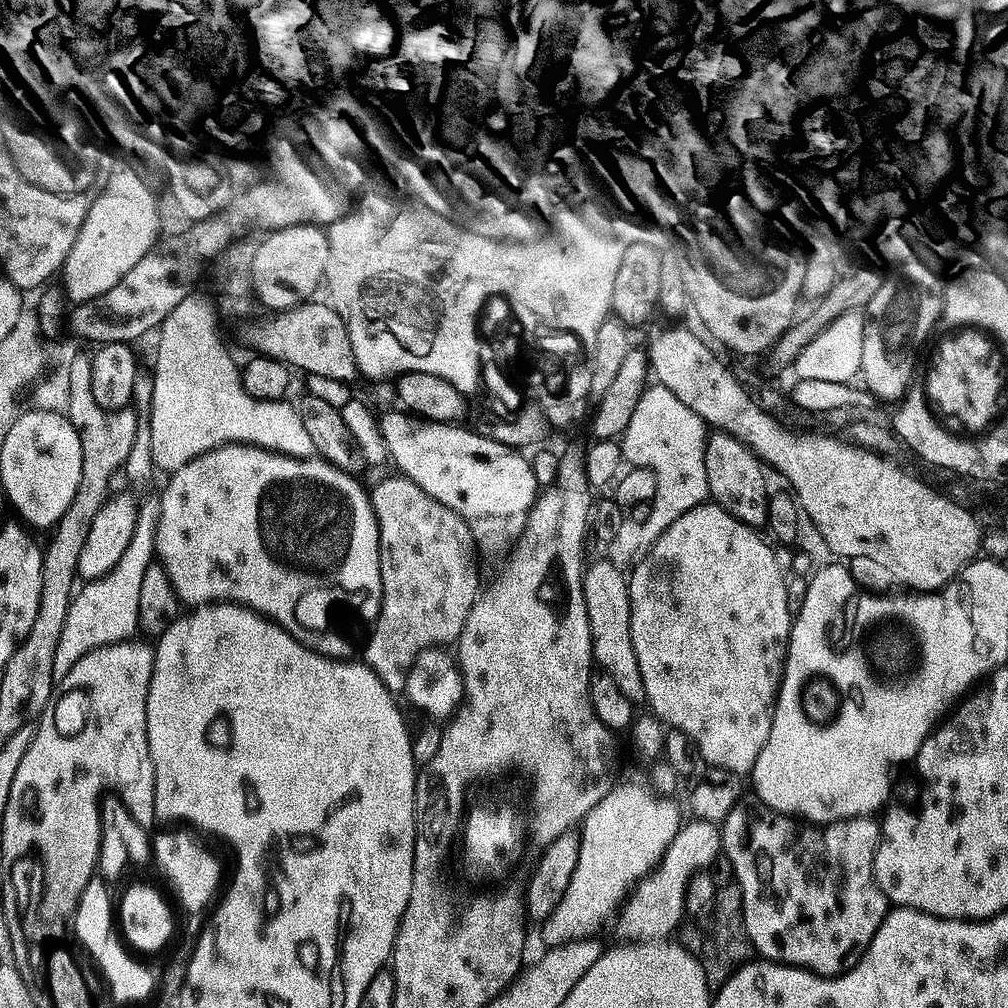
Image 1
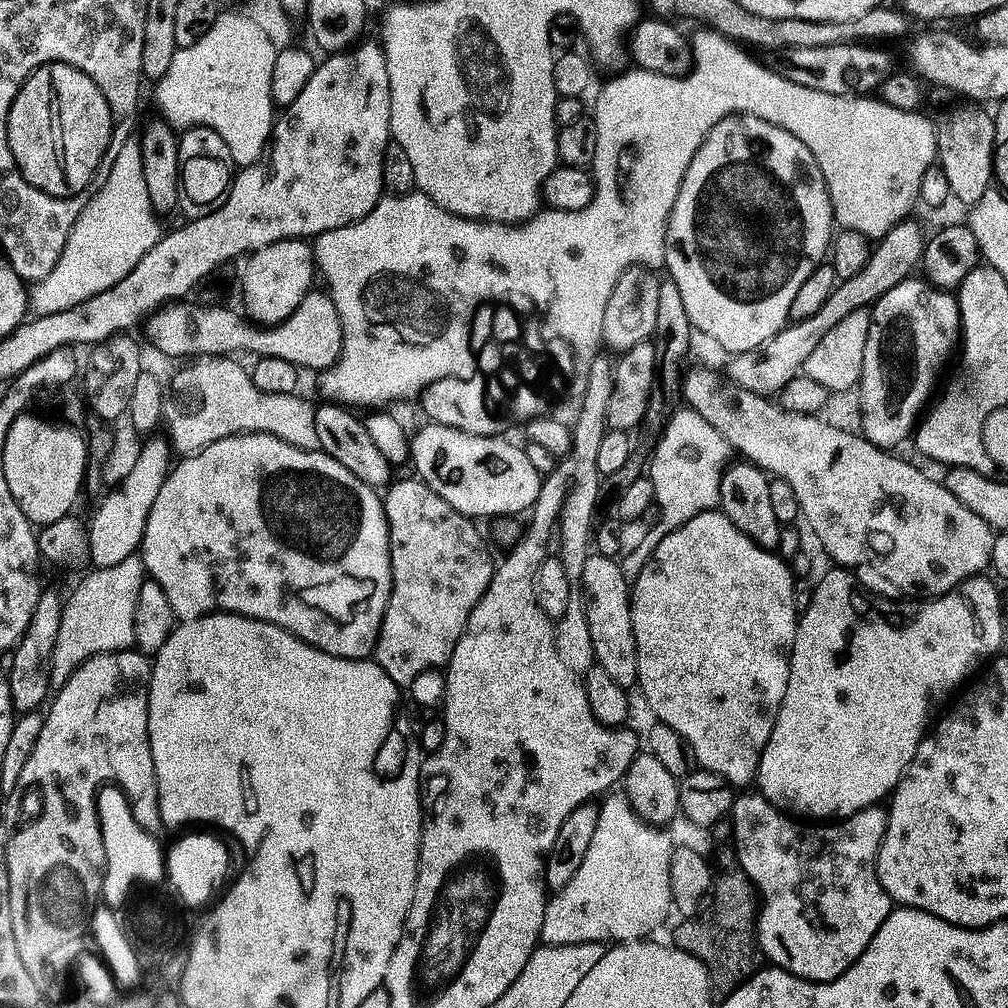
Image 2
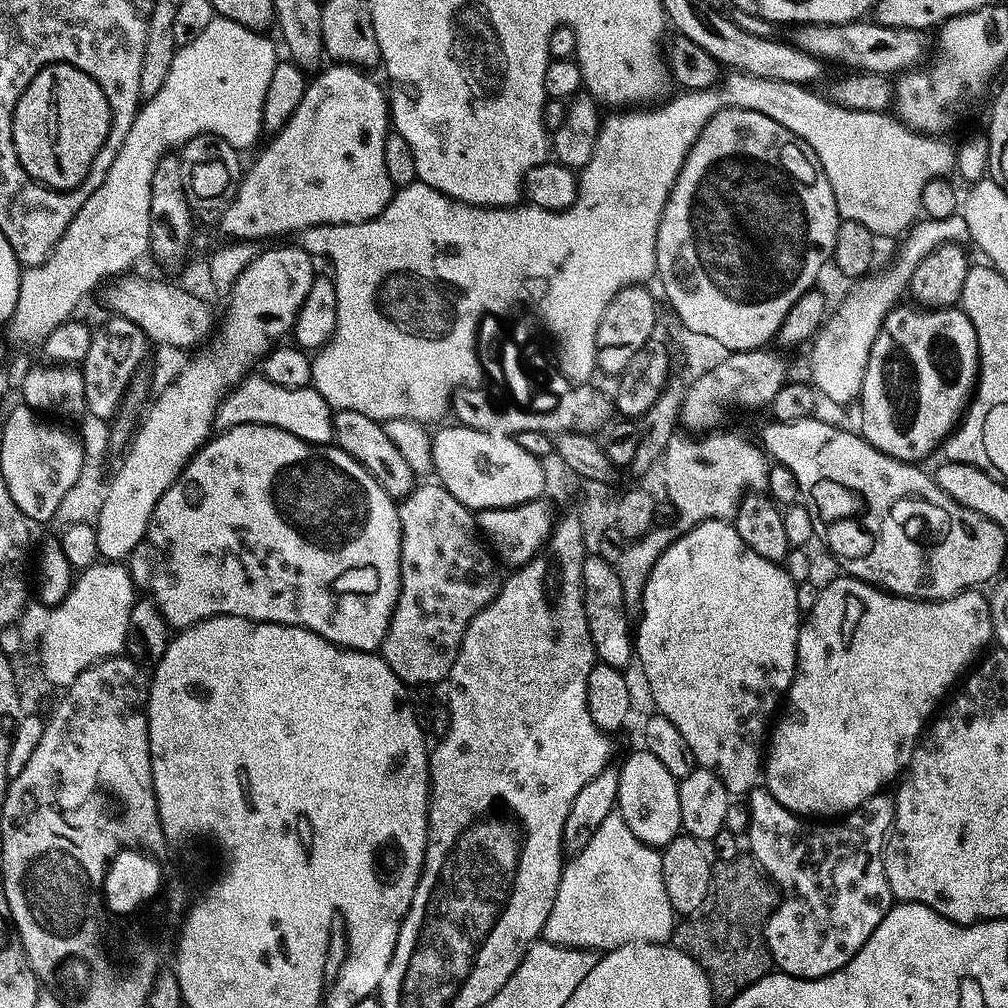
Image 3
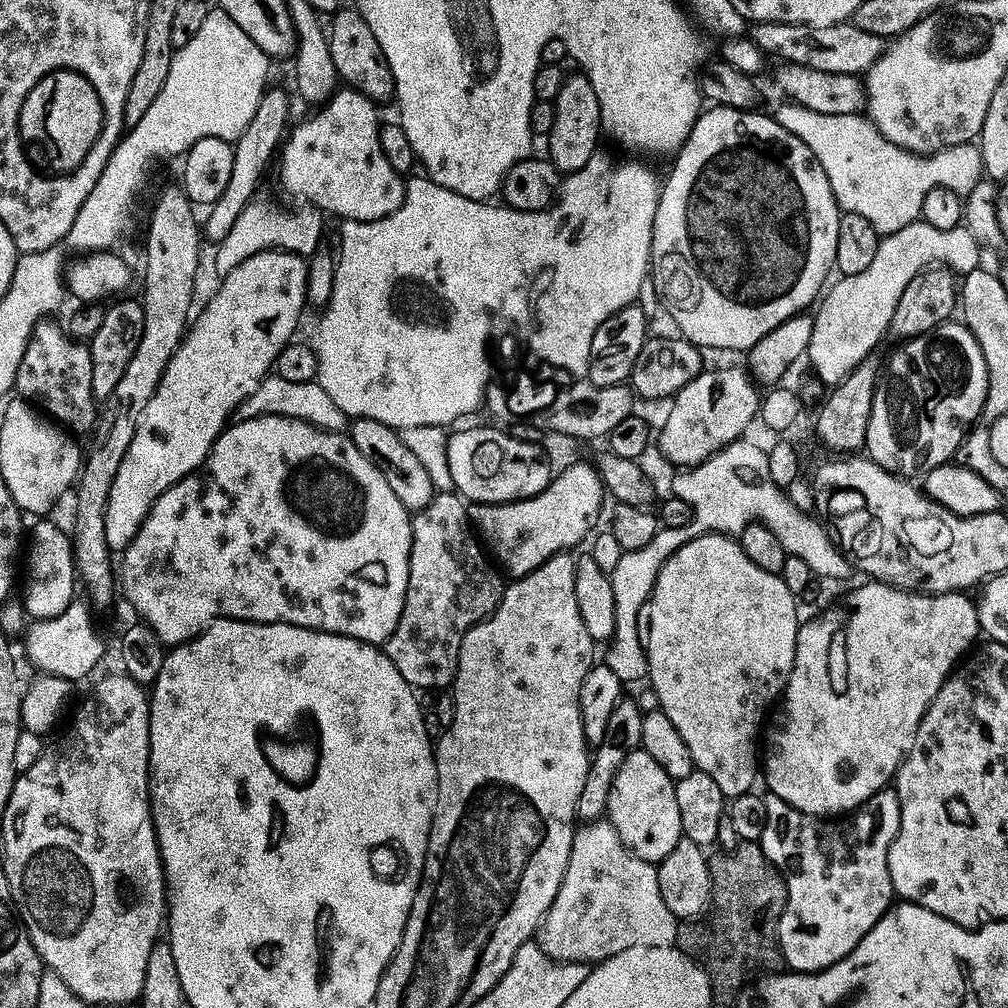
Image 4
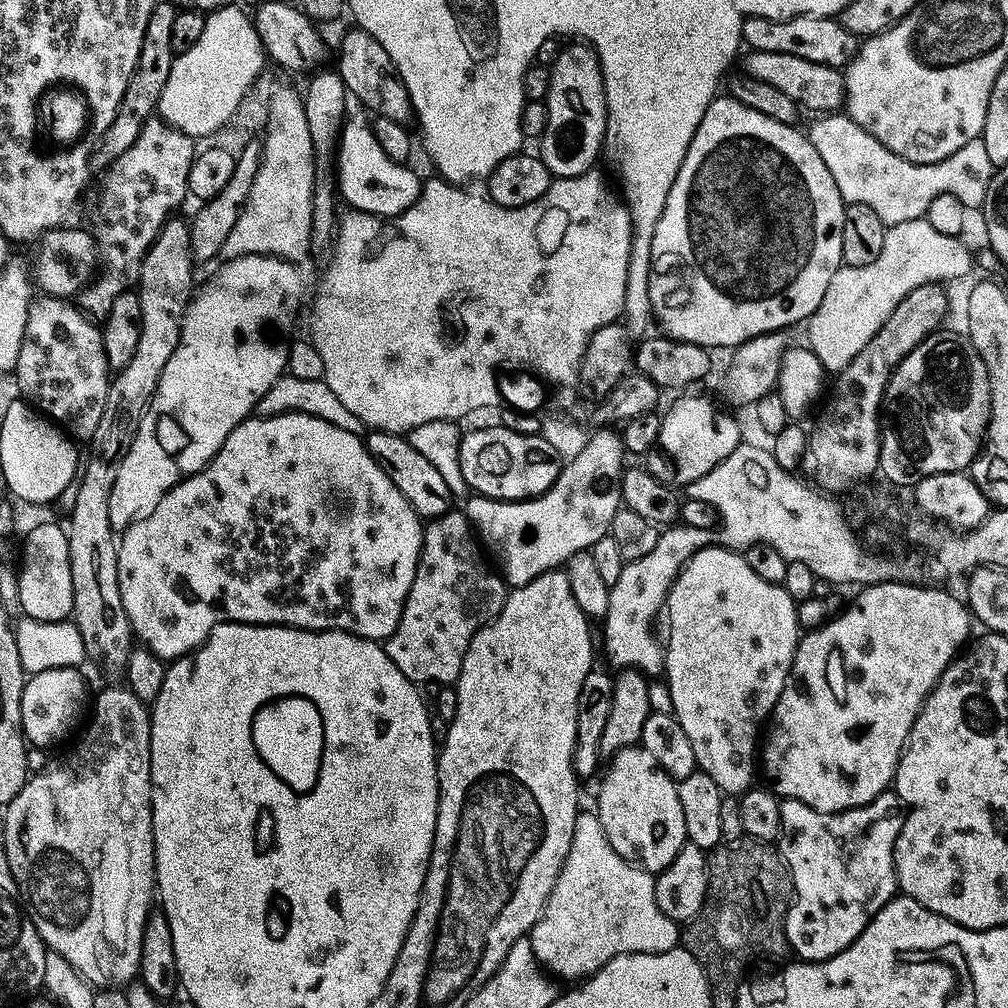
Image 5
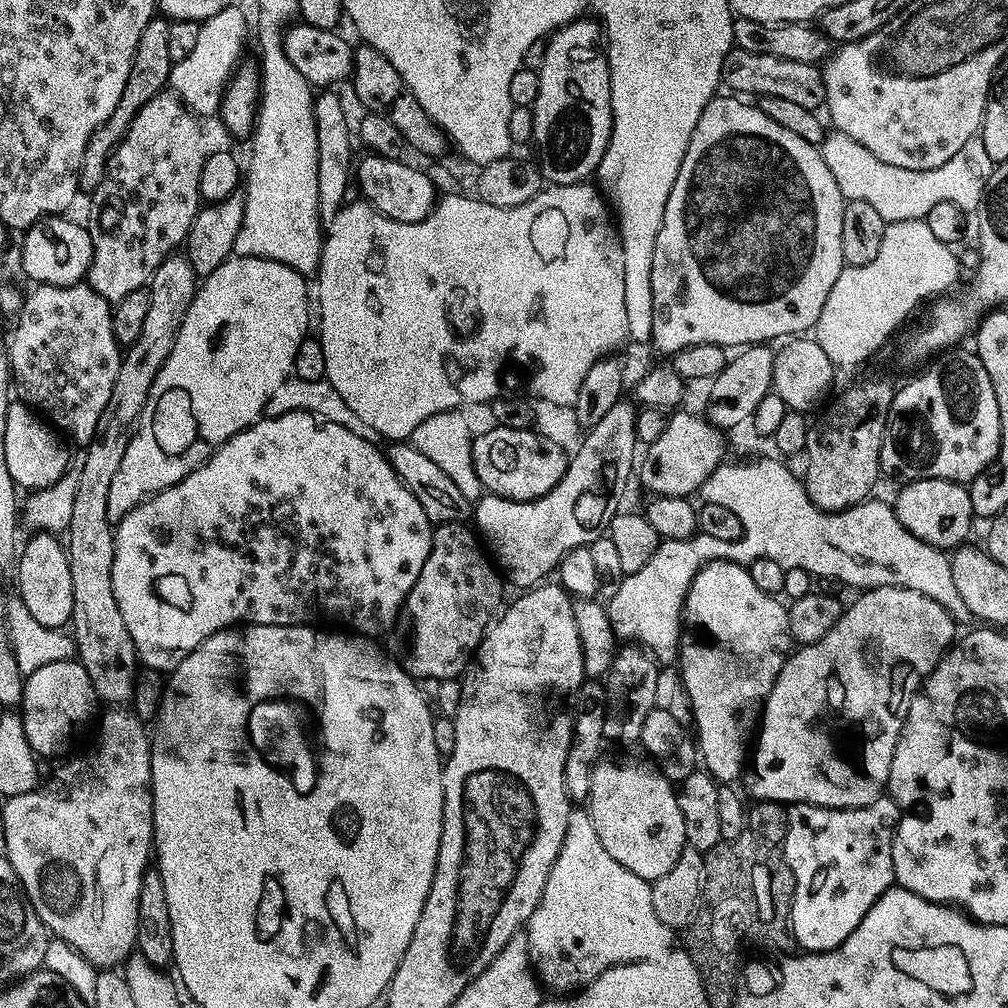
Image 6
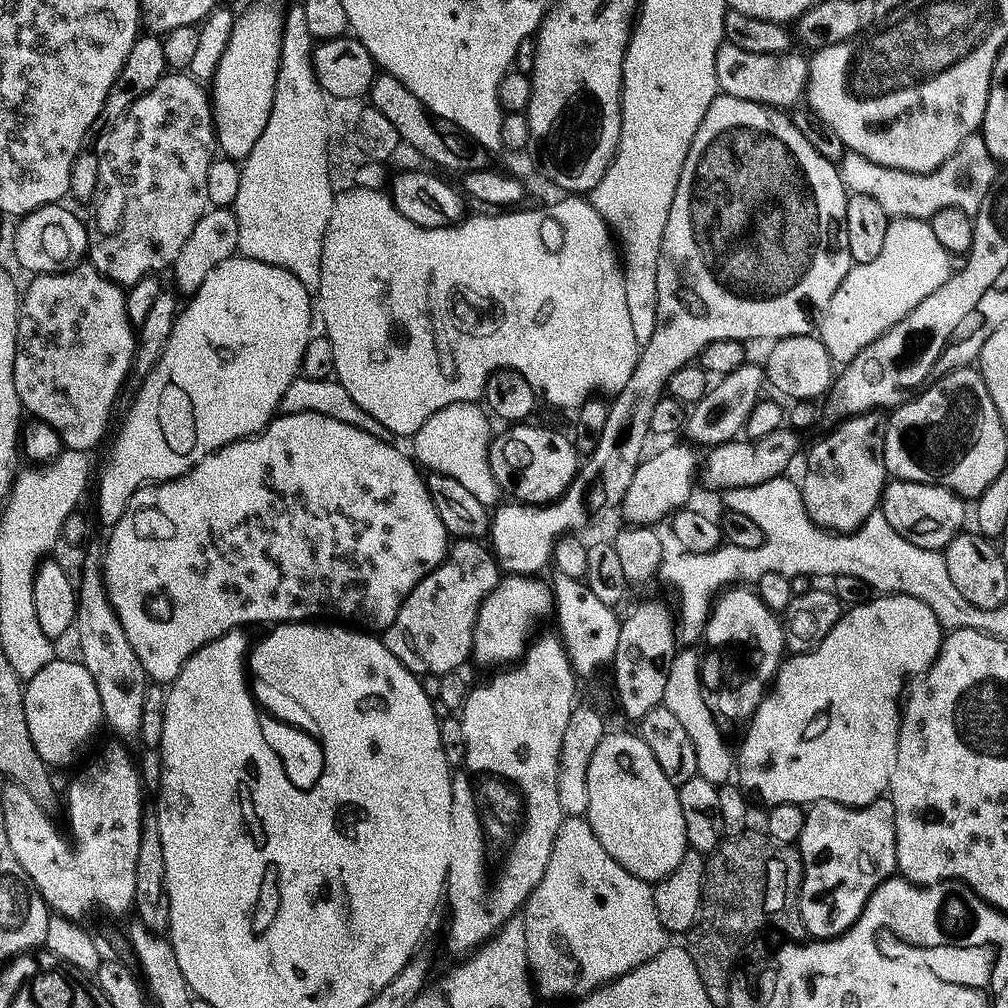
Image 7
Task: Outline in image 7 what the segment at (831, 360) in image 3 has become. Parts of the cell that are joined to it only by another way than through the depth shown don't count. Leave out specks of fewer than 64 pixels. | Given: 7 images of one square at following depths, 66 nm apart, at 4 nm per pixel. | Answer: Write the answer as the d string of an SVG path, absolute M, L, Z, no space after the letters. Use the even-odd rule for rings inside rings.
M893 219L883 243L882 254L869 265L857 264L842 282L838 294L834 294L834 302L824 312L824 319L818 325L819 340L824 343L833 361L837 365L847 366L866 346L870 346L878 338L882 338L898 322L902 322L919 306L934 290L942 290L946 282L954 275L953 257L942 246L934 234L931 223L914 219Z

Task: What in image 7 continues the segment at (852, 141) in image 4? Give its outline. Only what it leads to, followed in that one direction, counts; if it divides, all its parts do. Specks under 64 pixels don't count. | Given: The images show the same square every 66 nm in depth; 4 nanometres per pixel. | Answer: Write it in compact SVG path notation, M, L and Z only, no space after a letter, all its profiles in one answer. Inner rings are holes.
M977 134L960 147L960 152L954 154L954 158L950 158L939 170L928 176L890 170L851 154L843 157L842 175L844 187L849 193L874 198L874 202L879 202L889 217L928 222L947 208L961 208L969 214L979 212L982 202L986 202L997 182L998 162L990 150L986 150L983 135Z

